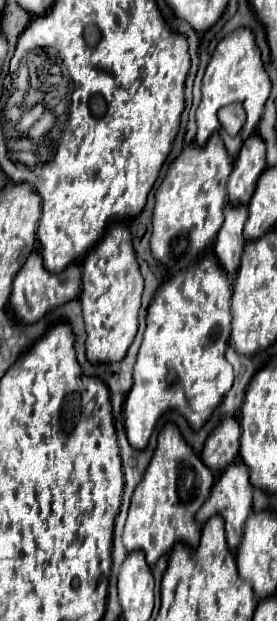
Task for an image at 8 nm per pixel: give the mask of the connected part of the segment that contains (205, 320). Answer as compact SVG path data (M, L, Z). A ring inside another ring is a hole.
M205 256L193 268L181 270L179 274L173 276L173 280L167 280L155 292L155 298L147 310L147 328L145 328L143 344L139 348L135 372L133 372L135 384L123 406L123 422L125 422L127 438L135 450L147 448L159 418L169 410L169 398L173 398L173 394L175 394L175 412L181 414L187 420L187 424L197 432L205 426L205 422L211 418L215 408L223 402L225 394L231 390L233 368L225 360L225 350L231 336L231 304L229 302L231 302L229 280L215 256ZM171 370L177 372L177 380L173 382L173 386L167 386L167 374Z

